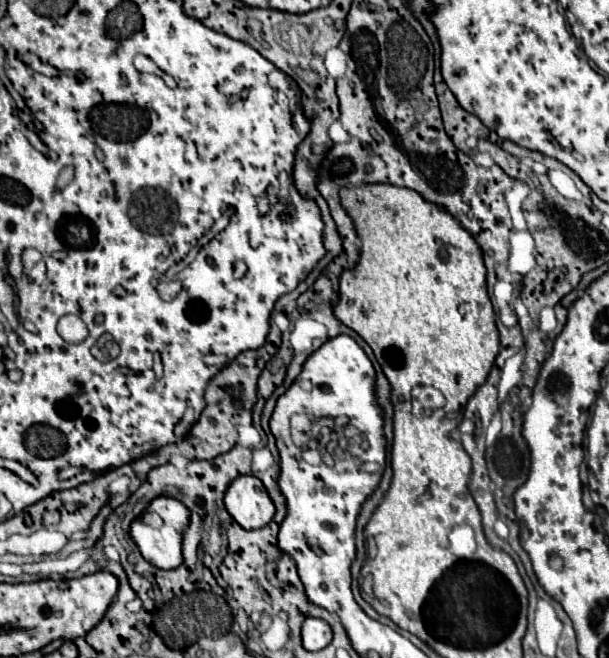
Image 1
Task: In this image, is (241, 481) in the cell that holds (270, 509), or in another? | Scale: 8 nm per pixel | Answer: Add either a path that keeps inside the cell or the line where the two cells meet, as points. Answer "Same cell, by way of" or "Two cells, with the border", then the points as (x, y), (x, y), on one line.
Same cell, by way of (259, 498)

